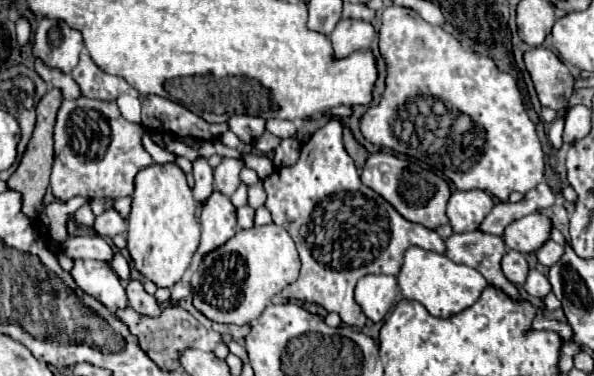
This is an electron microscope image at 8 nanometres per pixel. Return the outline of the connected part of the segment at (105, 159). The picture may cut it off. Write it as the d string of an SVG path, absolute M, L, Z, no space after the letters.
M79 97L75 101L65 99L59 109L55 125L55 163L51 173L53 195L59 201L67 201L75 195L81 195L85 199L97 199L97 197L119 199L133 195L133 177L137 175L139 169L153 163L151 155L143 149L141 137L143 137L143 125L129 123L127 119L123 119L115 103L87 99L87 97Z

